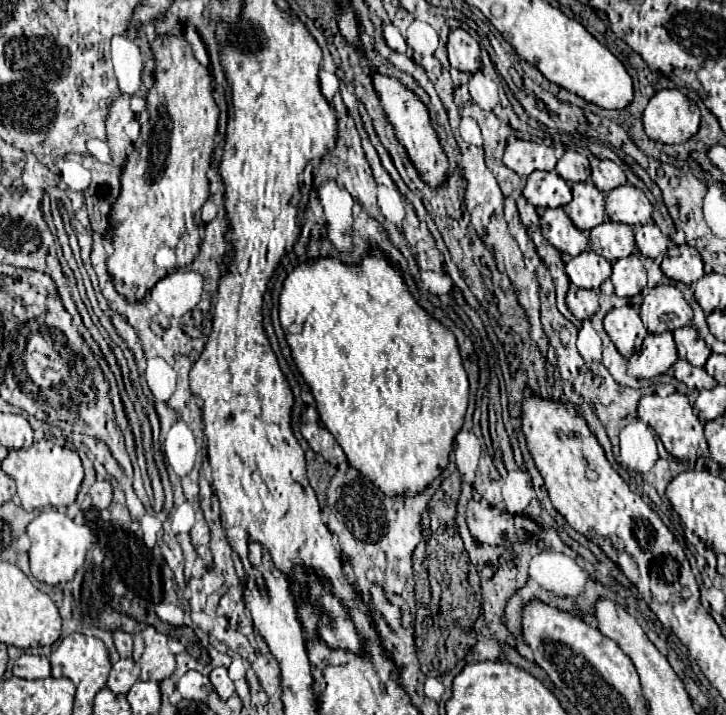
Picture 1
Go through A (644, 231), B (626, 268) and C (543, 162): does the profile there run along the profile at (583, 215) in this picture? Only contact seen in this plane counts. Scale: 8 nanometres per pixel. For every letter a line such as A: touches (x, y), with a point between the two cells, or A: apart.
A: apart
B: apart
C: apart

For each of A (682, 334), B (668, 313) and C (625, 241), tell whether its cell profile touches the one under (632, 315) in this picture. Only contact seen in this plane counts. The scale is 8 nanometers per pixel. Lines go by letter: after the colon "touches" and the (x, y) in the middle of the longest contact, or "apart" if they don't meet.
A: apart
B: touches (642, 321)
C: apart

